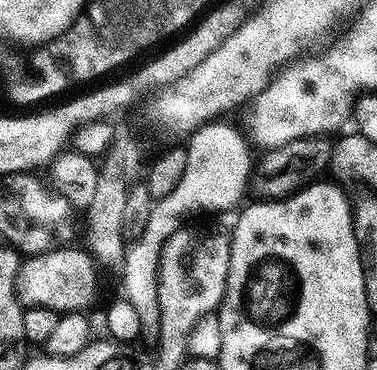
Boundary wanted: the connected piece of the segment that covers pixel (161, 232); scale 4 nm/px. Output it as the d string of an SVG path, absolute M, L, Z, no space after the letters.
M214 120L200 126L188 137L185 147L187 152L186 170L182 179L175 184L175 189L153 203L150 219L139 237L127 247L124 264L119 267L122 295L134 305L139 317L142 341L156 343L159 338L160 314L158 290L158 266L160 252L166 242L179 227L183 220L199 212L223 212L231 209L247 190L253 167L252 157L249 158L249 144L246 137L238 130L225 124L223 120Z

